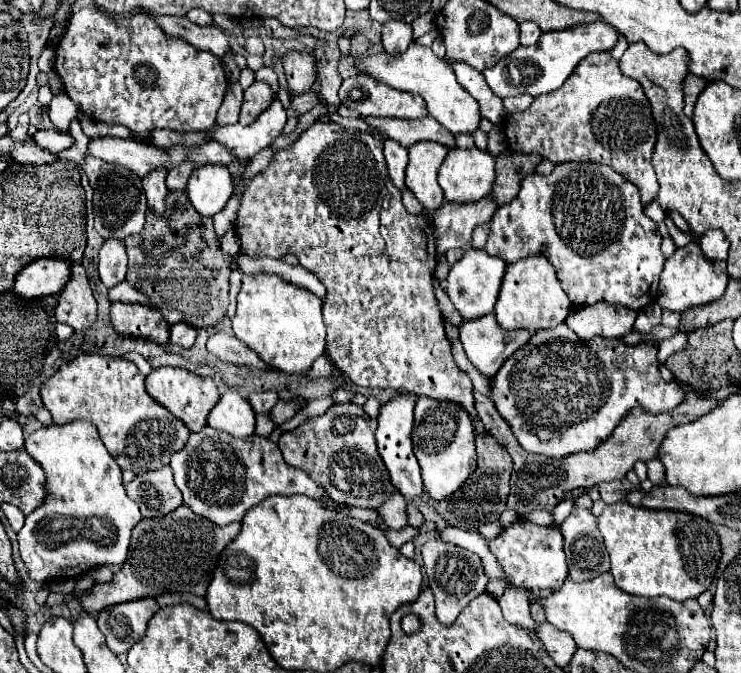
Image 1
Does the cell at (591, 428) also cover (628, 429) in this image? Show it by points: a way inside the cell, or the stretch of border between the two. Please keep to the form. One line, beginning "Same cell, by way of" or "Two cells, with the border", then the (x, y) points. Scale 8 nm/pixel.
Two cells, with the border (595, 448), (598, 448), (605, 440), (609, 439), (615, 428), (625, 419), (627, 412), (632, 410)

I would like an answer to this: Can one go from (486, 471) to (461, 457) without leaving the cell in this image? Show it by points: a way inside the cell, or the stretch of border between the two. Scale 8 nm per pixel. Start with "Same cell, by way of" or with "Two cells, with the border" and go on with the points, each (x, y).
Two cells, with the border (433, 503), (445, 500), (445, 498), (457, 492), (465, 483), (465, 480), (473, 474), (475, 468), (477, 468), (476, 437)

